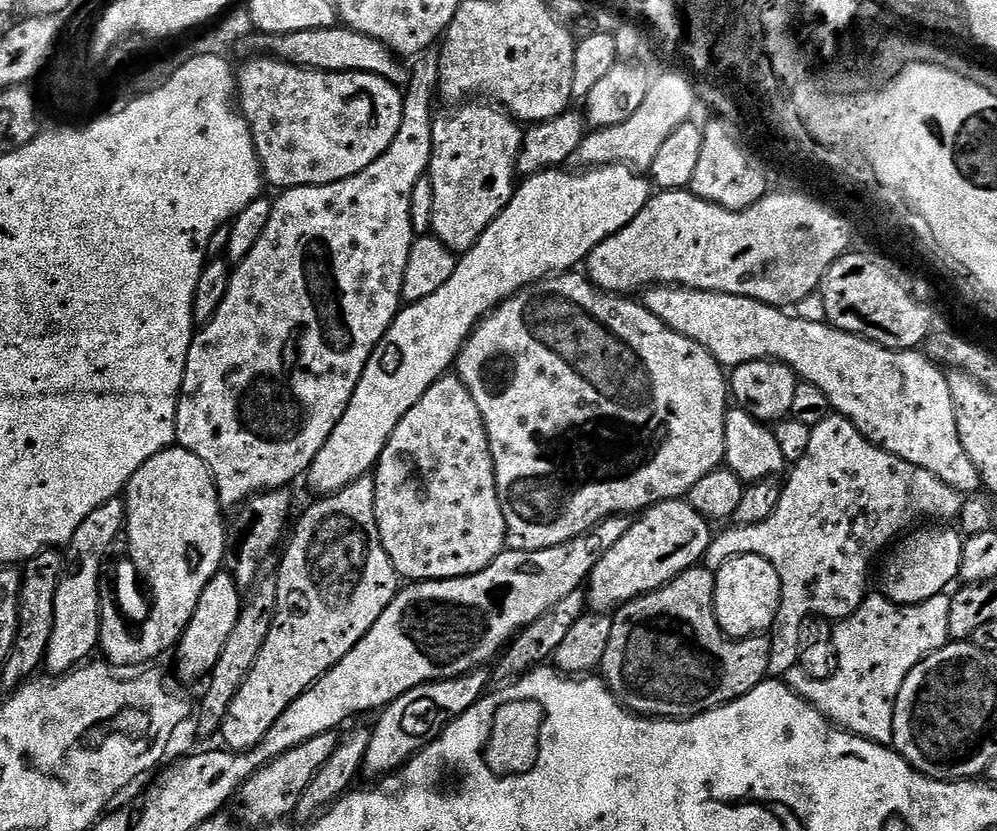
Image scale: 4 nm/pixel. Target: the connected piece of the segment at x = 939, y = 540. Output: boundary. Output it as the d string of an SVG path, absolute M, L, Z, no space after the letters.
M924 526L916 531L903 537L900 543L904 544L897 543L891 549L892 557L884 568L882 592L895 604L921 604L926 602L926 598L945 595L960 575L965 539L957 529L952 526Z

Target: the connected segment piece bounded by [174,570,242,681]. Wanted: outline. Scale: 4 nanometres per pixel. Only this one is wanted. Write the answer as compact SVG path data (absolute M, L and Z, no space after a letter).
M221 570L206 582L202 590L202 598L198 598L198 606L194 609L194 618L190 618L190 626L182 634L178 647L175 649L176 668L184 680L200 680L212 673L218 658L222 658L222 649L238 623L238 614L242 603L242 589L236 583L231 571Z

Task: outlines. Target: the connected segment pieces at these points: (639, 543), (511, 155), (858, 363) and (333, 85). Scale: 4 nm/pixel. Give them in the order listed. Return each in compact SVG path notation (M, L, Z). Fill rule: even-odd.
M687 499L664 500L645 508L632 520L630 530L602 554L586 581L589 605L597 613L608 614L631 600L669 584L675 576L701 563L714 535L713 525L698 514Z
M460 102L448 106L445 112L437 111L432 118L432 157L427 175L434 186L434 214L431 235L457 254L471 250L474 242L482 238L484 231L506 210L513 192L518 187L516 163L524 141L524 128L513 116L492 102Z
M653 286L643 293L642 303L670 330L698 342L725 369L737 368L739 364L755 360L776 360L791 368L803 383L813 384L830 398L833 409L845 416L872 444L885 448L890 454L930 470L942 482L961 494L976 494L981 491L980 475L970 462L958 438L958 418L954 410L954 398L950 398L950 382L945 369L940 369L932 360L923 356L923 351L900 352L897 348L884 348L865 336L855 336L833 328L823 319L803 320L791 316L791 311L780 306L763 304L754 298L722 294L721 292L698 292L694 288L679 286Z
M267 54L259 58L248 58L241 68L238 68L238 104L252 131L252 137L256 139L256 153L260 159L260 167L264 169L264 179L276 190L290 188L305 188L306 186L318 186L319 184L333 184L342 182L346 178L358 175L366 166L370 166L382 153L394 142L402 126L402 114L404 113L404 92L397 85L386 82L386 78L378 78L374 74L362 74L361 72L319 72L309 68L300 68L296 64L287 64L284 60L277 60Z

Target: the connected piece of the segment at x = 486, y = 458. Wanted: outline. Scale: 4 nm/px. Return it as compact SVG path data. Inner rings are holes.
M445 374L435 380L426 390L422 398L410 409L398 422L394 434L386 442L382 450L380 460L374 469L376 482L376 528L380 532L380 541L394 566L396 575L408 582L419 582L421 580L453 580L470 574L478 574L494 562L501 552L505 551L508 543L508 531L506 530L506 518L502 514L502 506L498 502L498 490L496 489L496 475L494 474L494 458L490 454L490 442L486 434L486 426L482 422L482 414L478 410L478 402L470 394L470 390L460 381L455 374Z

